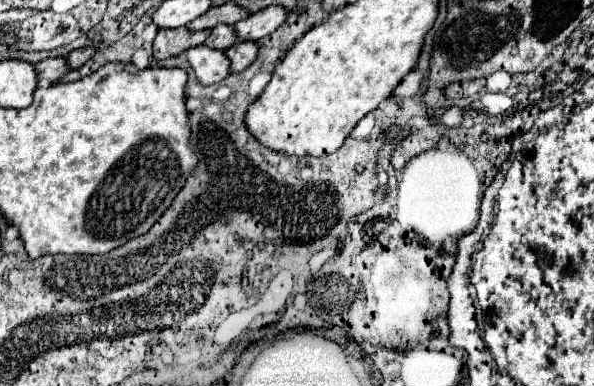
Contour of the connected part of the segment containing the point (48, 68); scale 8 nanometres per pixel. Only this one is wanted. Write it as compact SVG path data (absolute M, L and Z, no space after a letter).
M46 58L46 60L38 62L34 68L36 68L36 74L38 74L38 80L42 80L42 78L58 80L68 70L64 58Z

